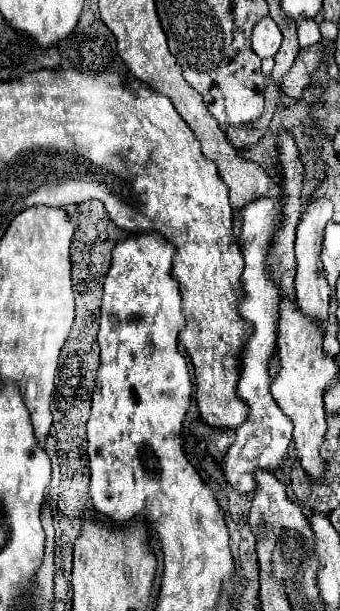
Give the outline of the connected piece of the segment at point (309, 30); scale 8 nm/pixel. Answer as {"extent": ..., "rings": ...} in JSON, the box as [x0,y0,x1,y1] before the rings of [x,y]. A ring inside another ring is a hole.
{"extent":[298,19,322,47],"rings":[[[314,19],[300,21],[300,25],[298,25],[298,41],[300,41],[300,47],[310,47],[310,45],[318,43],[320,39],[322,39],[320,37],[320,29],[314,23]]]}

